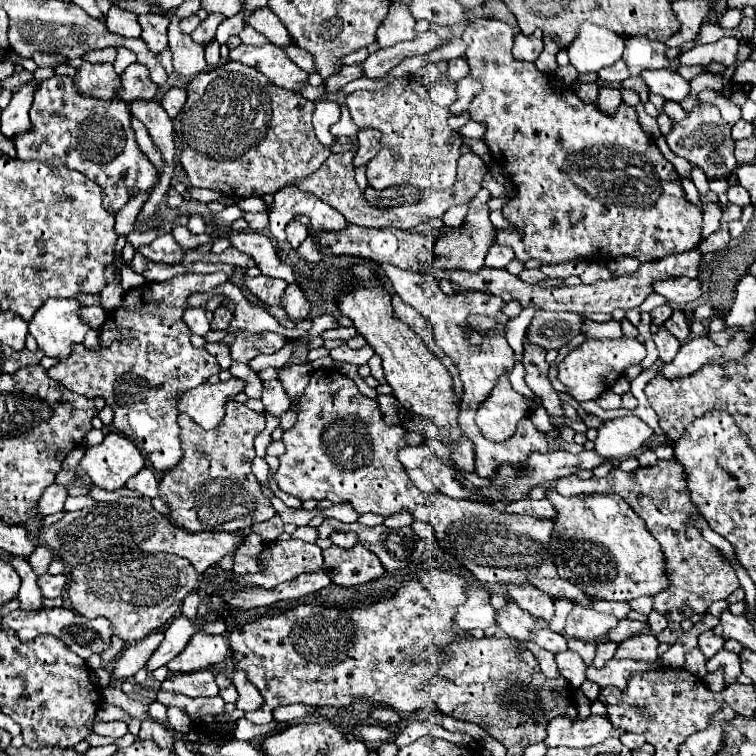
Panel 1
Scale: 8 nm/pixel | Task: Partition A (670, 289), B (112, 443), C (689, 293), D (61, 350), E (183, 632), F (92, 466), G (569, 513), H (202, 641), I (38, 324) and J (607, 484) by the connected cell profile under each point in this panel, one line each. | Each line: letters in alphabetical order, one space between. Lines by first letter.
A C
B F
D I
E
G
H
J

